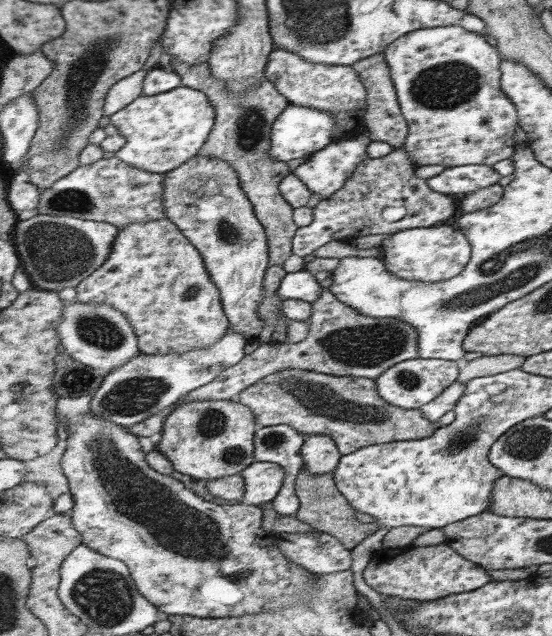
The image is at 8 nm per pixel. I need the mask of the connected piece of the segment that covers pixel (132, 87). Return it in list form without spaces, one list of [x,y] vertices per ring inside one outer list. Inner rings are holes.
[[[140,70],[116,83],[108,93],[105,104],[105,115],[111,117],[120,112],[129,104],[132,104],[138,97],[143,95],[143,88],[148,70]]]

